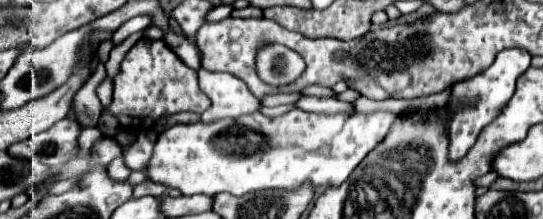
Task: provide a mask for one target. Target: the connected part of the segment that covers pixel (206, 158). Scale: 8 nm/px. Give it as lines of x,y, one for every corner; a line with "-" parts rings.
291,109
279,117
265,117
261,113
249,113
239,119
223,119
215,123
187,123
167,127
159,141
155,143
155,157
151,159
151,169
147,175
151,181
163,183
167,187
179,189
183,195
247,195
265,189
285,189
297,191
303,183
317,187
339,187
353,169
387,137
391,123
397,119
395,113
375,111
375,113
307,113
301,109

